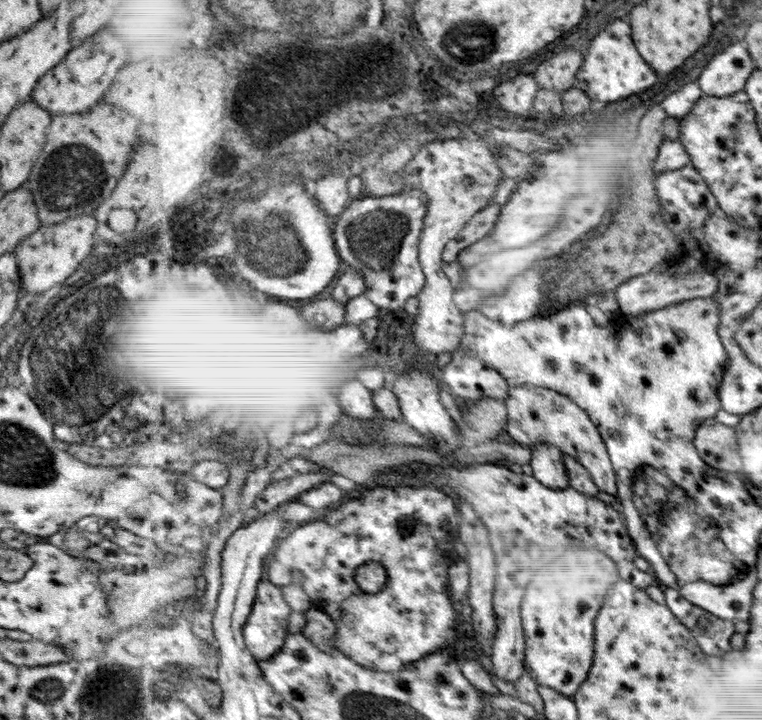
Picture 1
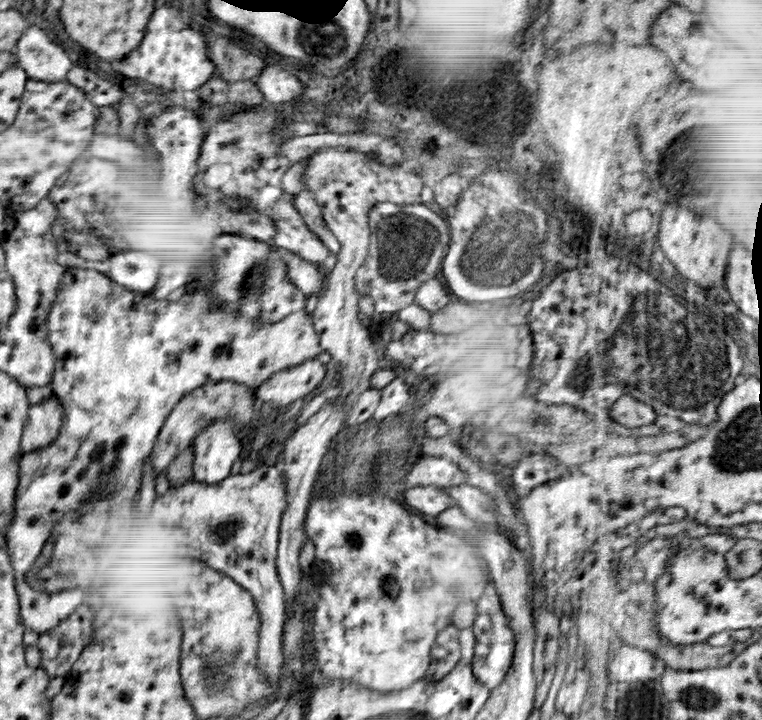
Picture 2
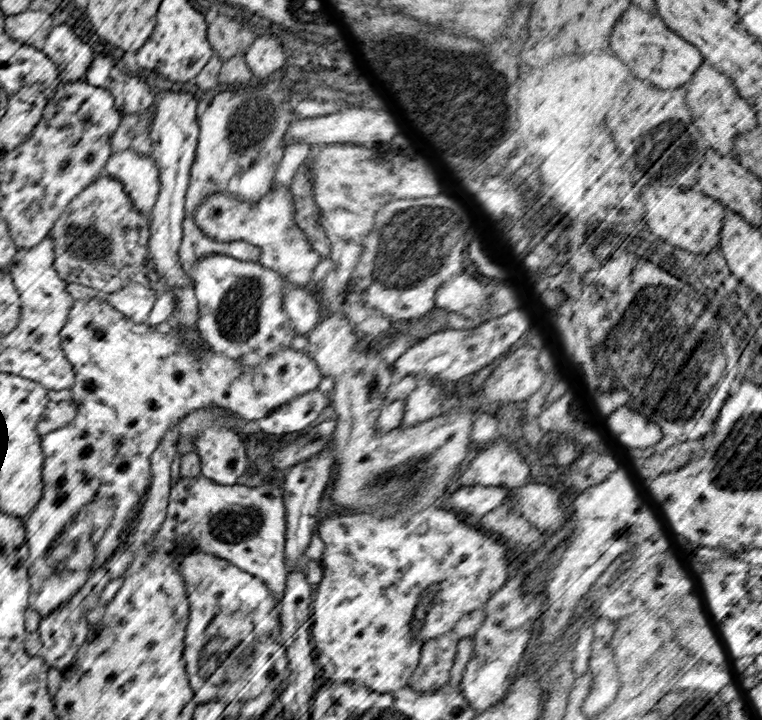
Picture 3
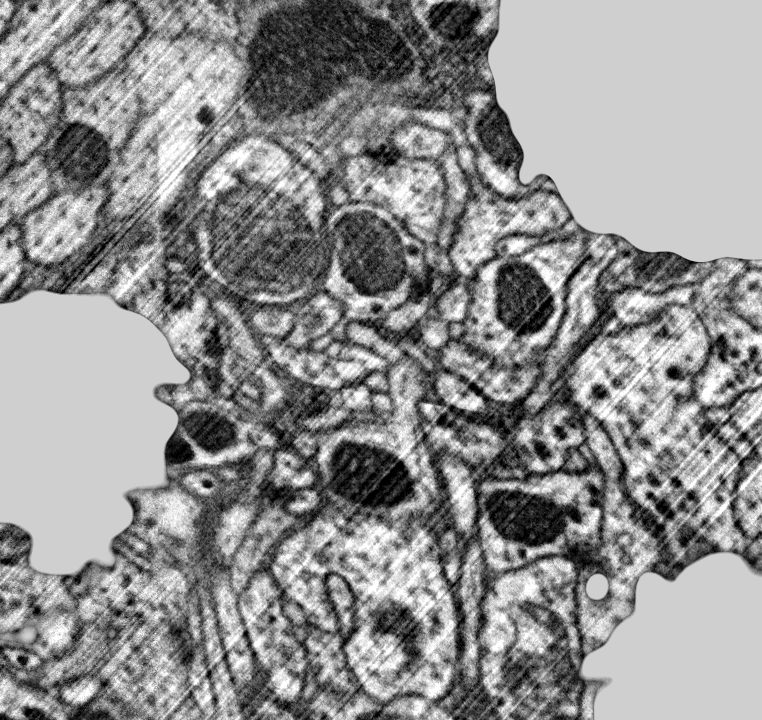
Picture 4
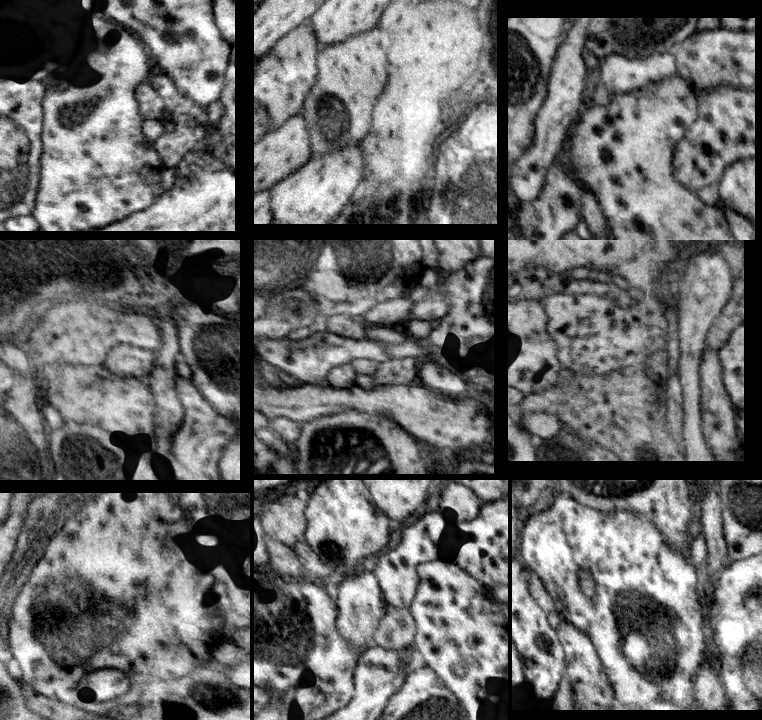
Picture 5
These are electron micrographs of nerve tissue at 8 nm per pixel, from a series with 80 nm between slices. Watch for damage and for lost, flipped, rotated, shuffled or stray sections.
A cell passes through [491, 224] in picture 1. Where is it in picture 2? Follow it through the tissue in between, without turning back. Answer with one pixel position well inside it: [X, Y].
[307, 208]

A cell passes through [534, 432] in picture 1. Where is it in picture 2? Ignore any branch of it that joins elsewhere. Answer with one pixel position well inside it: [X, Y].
[191, 411]

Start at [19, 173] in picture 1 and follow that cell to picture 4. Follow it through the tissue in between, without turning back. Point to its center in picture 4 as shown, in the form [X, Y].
[31, 107]

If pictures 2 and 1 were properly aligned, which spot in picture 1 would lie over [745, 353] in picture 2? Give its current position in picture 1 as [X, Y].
[13, 359]

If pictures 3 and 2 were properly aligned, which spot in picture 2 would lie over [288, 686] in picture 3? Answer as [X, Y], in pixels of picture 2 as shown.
[283, 709]

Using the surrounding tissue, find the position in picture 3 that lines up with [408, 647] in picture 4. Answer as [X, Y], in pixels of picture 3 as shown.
[358, 643]

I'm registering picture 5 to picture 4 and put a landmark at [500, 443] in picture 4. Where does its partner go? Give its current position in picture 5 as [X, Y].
[474, 424]

